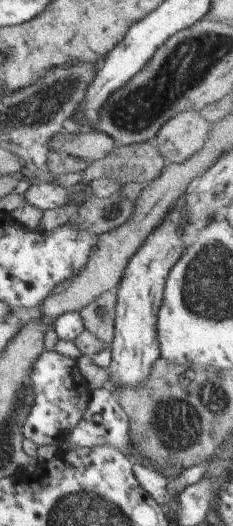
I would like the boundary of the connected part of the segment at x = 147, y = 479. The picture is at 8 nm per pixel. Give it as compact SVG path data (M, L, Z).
M201 463L189 469L183 470L181 475L169 479L164 473L157 473L157 470L144 465L133 465L133 473L138 479L140 486L165 510L174 510L171 506L173 499L193 484L196 484L204 476L208 464Z

